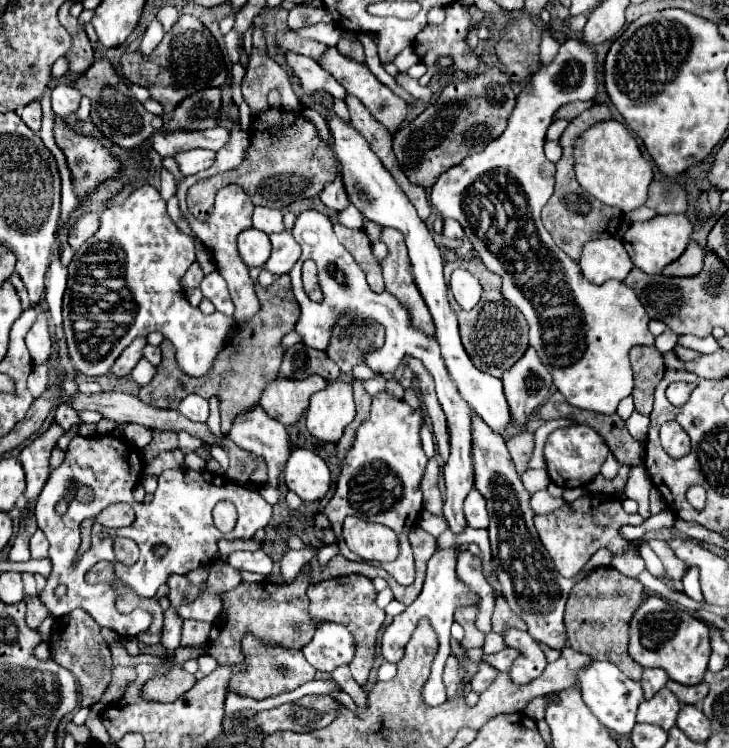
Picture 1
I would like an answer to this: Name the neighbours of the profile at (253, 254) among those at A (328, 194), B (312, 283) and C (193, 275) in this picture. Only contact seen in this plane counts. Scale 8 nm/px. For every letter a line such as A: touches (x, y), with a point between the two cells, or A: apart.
A: apart
B: apart
C: apart

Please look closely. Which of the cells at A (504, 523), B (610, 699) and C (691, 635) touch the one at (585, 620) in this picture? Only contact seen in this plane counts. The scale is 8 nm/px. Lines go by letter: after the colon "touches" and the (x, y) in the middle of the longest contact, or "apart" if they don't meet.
A: touches (565, 605)
B: touches (618, 667)
C: touches (628, 634)

